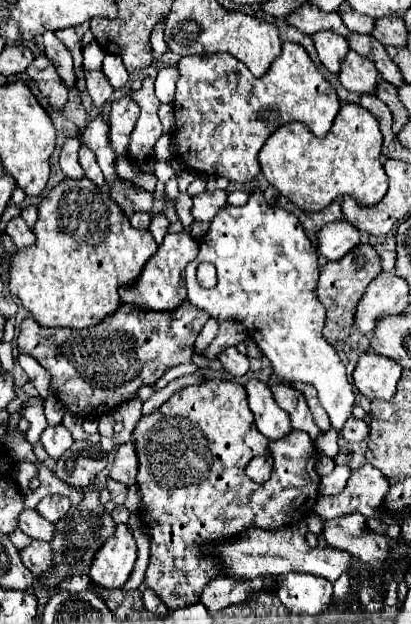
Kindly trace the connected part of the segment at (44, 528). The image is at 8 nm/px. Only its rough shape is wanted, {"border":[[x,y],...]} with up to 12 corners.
{"border":[[23,510],[19,530],[29,538],[51,540],[55,528],[37,510]]}

